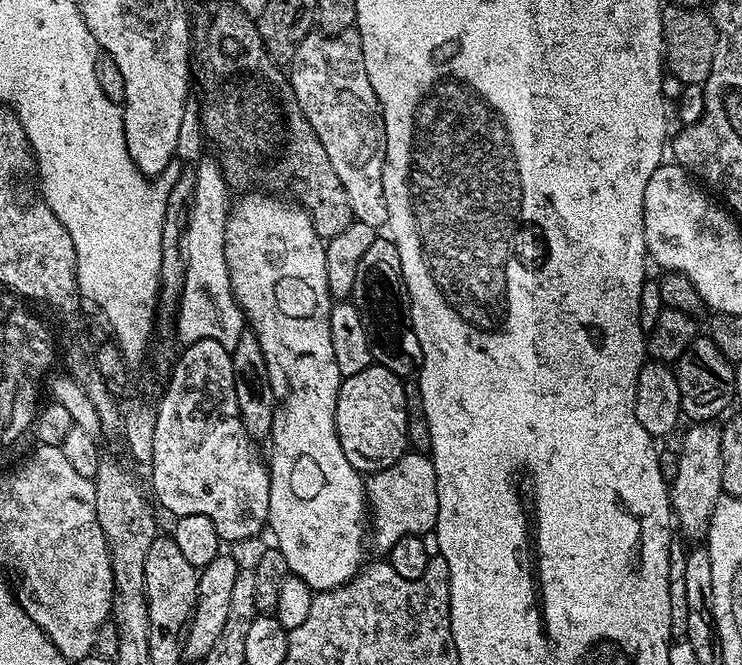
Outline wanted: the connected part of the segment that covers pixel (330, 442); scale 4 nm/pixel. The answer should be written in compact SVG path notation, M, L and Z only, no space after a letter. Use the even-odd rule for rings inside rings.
M252 190L240 201L234 204L234 214L229 215L227 228L225 230L225 258L228 263L230 282L233 294L243 312L247 327L257 336L258 346L264 352L264 369L268 384L272 388L273 398L278 407L275 409L273 426L270 437L272 444L272 457L267 457L268 477L270 478L270 498L268 499L268 522L267 527L272 528L272 536L275 547L279 548L284 555L284 567L293 576L297 576L307 588L313 593L326 592L330 588L336 588L344 584L362 567L364 556L364 544L366 548L366 480L361 473L357 472L350 462L342 454L342 448L336 438L335 410L336 392L340 389L341 374L338 366L333 360L331 336L329 334L328 309L330 297L328 295L328 279L326 278L326 247L325 241L316 233L316 227L312 225L312 219L307 212L300 207L299 203L288 198L281 198L276 194L265 194L260 190Z

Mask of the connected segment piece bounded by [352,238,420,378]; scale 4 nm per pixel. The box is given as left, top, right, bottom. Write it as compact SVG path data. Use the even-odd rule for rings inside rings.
M377 238L370 246L370 250L366 250L366 254L362 254L362 262L358 262L358 274L356 281L352 287L352 296L358 298L359 307L362 309L363 315L370 321L371 327L377 328L368 333L368 347L372 350L372 359L375 363L380 364L386 370L390 370L394 375L401 378L408 378L417 371L418 357L420 354L420 343L417 342L416 336L410 330L410 320L406 315L406 304L402 299L402 281L400 279L398 258L398 250L396 245L388 238Z

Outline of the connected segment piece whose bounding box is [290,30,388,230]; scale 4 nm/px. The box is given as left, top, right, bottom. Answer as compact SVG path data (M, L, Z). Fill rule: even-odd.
M313 30L296 45L290 79L296 101L304 106L306 122L314 130L330 166L344 188L353 217L359 223L380 230L388 223L382 194L384 129L378 119L376 95L366 78L366 66L355 39L327 36Z

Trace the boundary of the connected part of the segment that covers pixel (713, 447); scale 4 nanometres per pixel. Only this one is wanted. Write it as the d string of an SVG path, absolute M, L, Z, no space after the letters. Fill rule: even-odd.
M696 422L680 444L676 473L670 476L670 499L675 523L689 541L700 542L708 535L708 523L717 500L722 495L722 442L720 428L712 422Z

